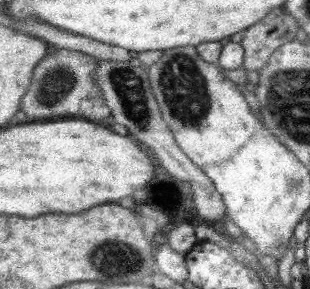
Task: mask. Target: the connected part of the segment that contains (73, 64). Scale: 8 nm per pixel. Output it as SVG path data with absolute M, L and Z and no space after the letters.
M50 48L46 56L36 65L30 87L22 97L20 109L32 119L50 119L50 117L82 117L88 121L102 121L111 117L102 91L97 85L99 61L91 55L76 50Z

